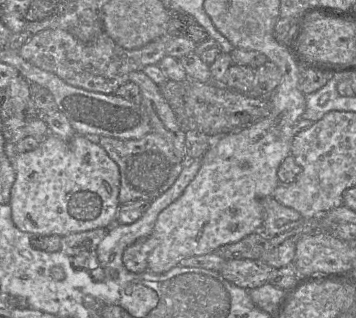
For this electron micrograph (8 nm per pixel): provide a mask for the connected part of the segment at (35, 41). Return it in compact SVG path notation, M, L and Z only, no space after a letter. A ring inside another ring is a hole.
M49 27L31 36L31 38L19 48L18 52L22 58L37 66L38 68L51 72L71 86L83 88L92 92L103 94L114 94L120 85L128 82L128 75L133 71L142 71L147 65L157 64L166 55L166 45L174 36L169 31L138 49L125 49L116 44L108 34L103 31L95 39L84 42L66 30Z

